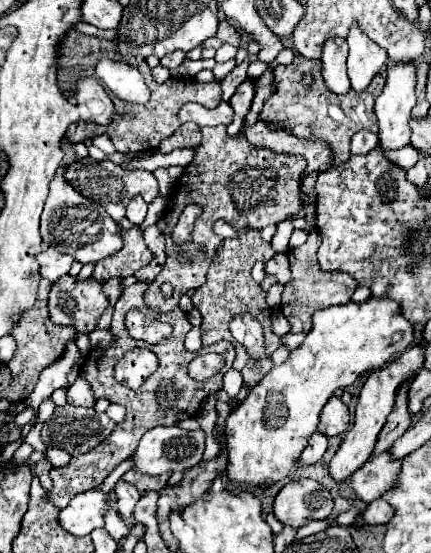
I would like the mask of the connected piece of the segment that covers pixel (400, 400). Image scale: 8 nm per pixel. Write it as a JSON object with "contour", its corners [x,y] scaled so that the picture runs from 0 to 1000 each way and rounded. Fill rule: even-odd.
{"contour":[[[937,693],[928,703],[923,703],[923,714],[919,714],[919,732],[910,740],[910,747],[900,750],[900,761],[891,769],[891,776],[882,779],[882,790],[877,790],[877,801],[872,801],[872,812],[863,823],[877,823],[877,819],[891,819],[896,812],[905,812],[914,805],[914,797],[923,790],[937,787],[937,779],[951,772],[951,743],[947,743],[947,722],[942,722],[942,700],[947,693]]]}

